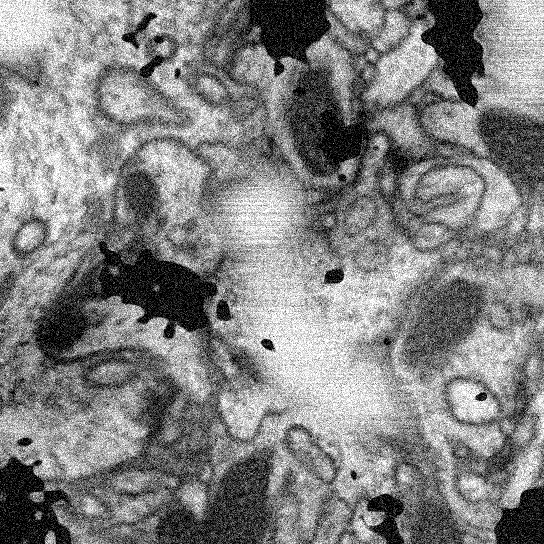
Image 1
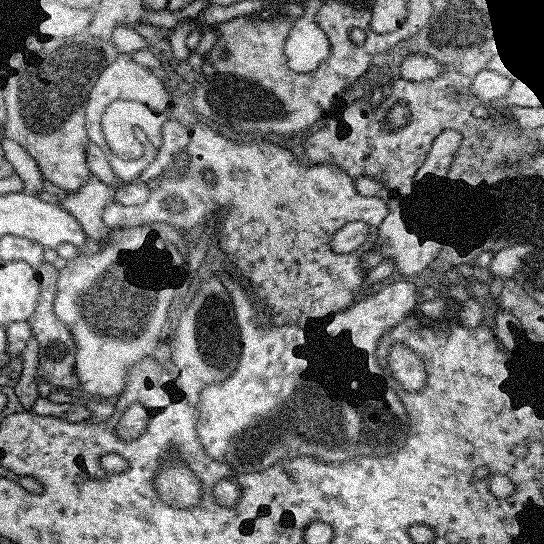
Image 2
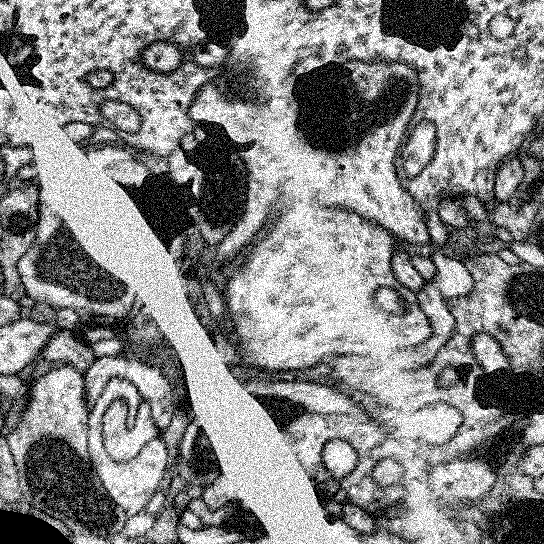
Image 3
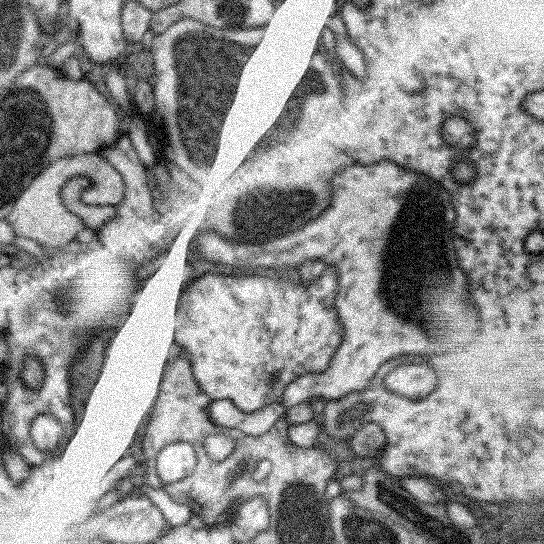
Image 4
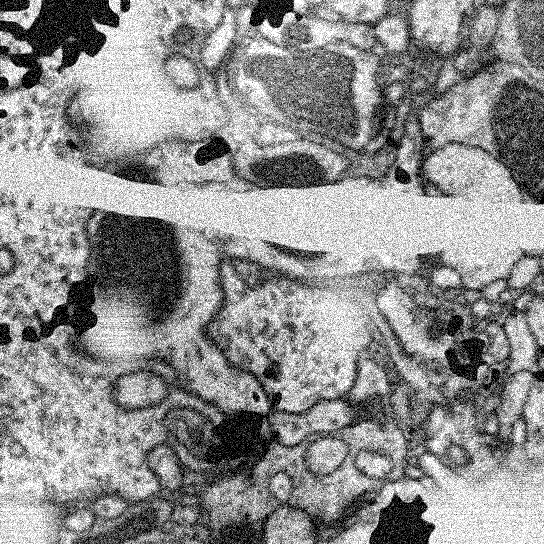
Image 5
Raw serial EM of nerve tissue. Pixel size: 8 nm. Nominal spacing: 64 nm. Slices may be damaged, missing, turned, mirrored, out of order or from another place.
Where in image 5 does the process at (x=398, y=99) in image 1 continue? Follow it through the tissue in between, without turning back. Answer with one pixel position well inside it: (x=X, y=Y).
(x=442, y=16)

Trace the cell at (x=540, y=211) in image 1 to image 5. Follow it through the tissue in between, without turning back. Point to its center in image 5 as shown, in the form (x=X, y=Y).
(x=525, y=272)

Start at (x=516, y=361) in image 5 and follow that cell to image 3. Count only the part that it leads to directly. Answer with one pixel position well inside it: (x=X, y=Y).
(x=188, y=519)

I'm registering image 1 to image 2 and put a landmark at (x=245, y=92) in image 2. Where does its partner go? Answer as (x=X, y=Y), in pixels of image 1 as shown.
(x=451, y=321)

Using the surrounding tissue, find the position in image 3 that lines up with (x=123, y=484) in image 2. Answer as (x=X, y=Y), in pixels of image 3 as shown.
(x=102, y=61)

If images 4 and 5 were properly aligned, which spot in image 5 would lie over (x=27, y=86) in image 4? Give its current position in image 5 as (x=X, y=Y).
(x=515, y=79)

